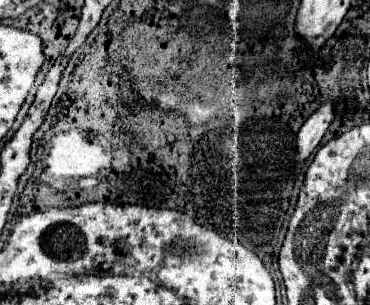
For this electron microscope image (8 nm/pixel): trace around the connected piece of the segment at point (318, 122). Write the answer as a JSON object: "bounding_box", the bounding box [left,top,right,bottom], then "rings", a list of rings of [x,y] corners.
{"bounding_box":[295,103,333,163],"rings":[[[323,103],[299,129],[297,133],[297,141],[295,141],[295,163],[303,163],[321,143],[321,137],[325,135],[325,131],[329,129],[333,121],[333,103]]]}

